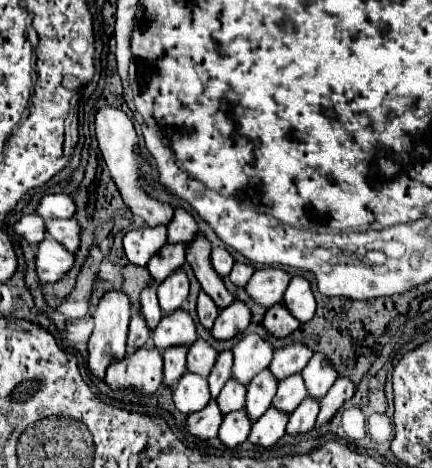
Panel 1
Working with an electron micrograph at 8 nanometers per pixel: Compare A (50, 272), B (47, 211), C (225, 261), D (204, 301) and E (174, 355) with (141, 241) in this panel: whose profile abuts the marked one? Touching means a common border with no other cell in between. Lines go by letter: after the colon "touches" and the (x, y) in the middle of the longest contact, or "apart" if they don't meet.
A: apart
B: apart
C: apart
D: apart
E: apart

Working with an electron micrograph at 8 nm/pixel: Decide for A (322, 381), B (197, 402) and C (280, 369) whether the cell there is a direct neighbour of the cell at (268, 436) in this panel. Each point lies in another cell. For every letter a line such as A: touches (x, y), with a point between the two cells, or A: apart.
A: apart
B: apart
C: apart

